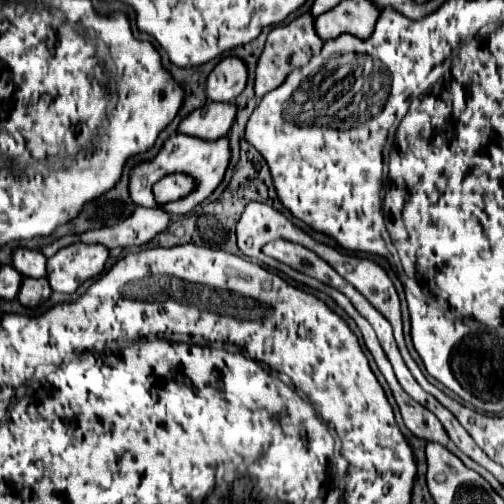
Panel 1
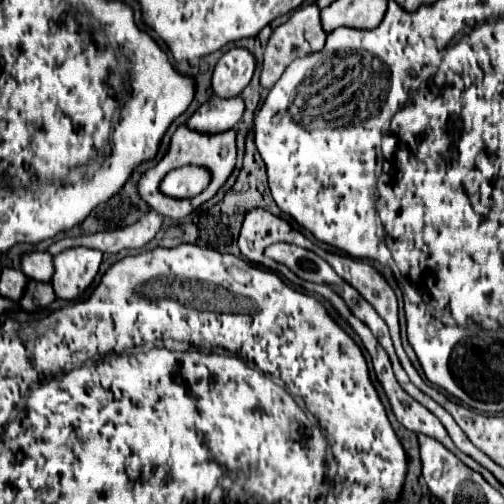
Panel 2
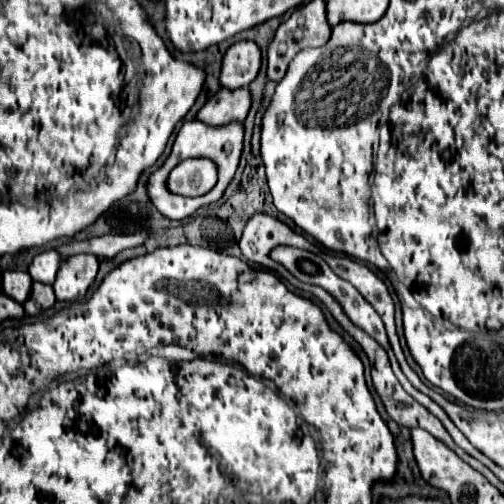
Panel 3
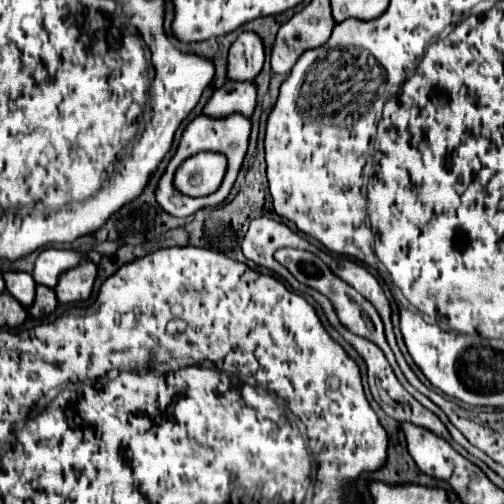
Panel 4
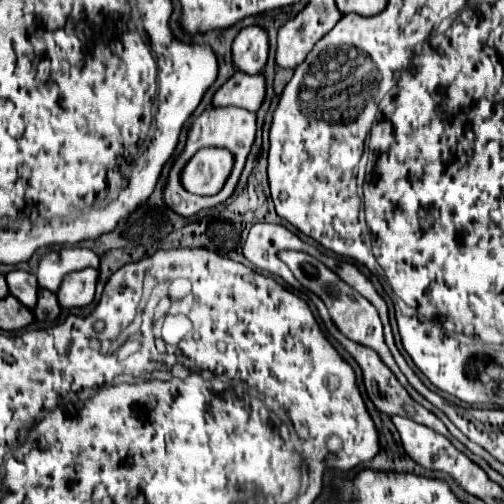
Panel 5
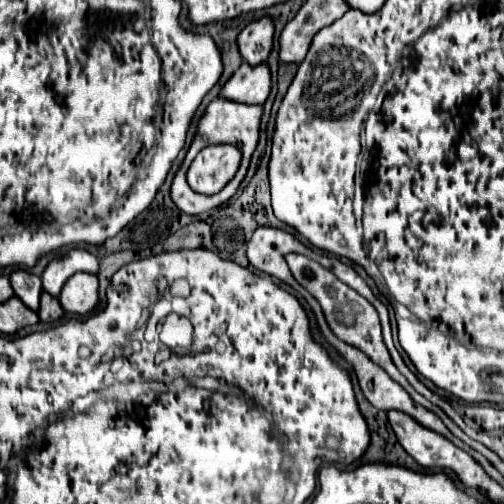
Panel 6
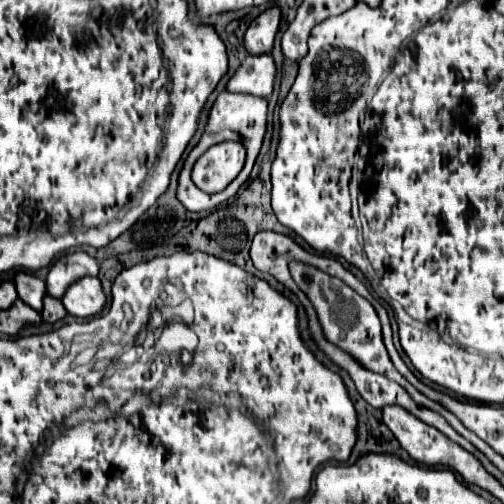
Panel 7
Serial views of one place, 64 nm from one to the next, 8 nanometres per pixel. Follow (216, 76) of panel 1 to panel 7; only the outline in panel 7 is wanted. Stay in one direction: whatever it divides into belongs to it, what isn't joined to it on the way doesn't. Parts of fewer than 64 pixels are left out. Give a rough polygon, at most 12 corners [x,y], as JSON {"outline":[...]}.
{"outline":[[272,6],[246,30],[246,50],[272,50],[280,8]]}

